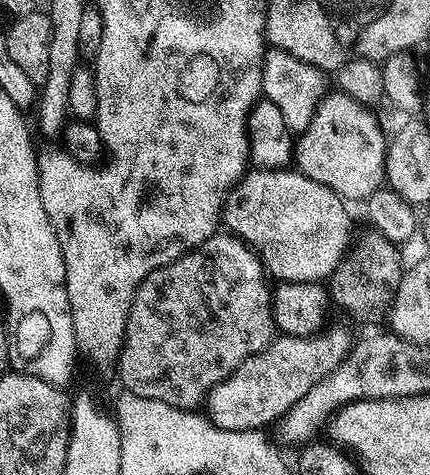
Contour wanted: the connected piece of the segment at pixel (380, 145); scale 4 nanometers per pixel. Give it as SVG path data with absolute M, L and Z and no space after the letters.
M339 90L329 91L320 100L314 110L314 116L307 129L299 133L294 144L294 168L303 176L310 177L314 182L326 186L334 194L345 201L367 201L385 183L384 159L388 153L386 132L380 129L376 116L371 107L362 105Z

